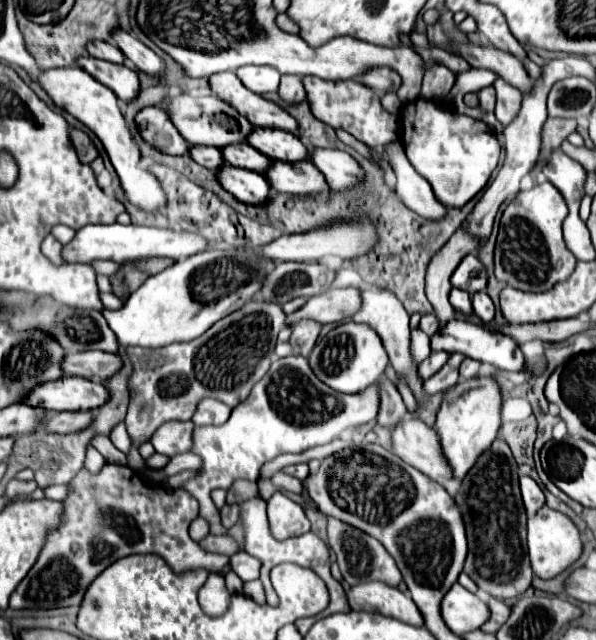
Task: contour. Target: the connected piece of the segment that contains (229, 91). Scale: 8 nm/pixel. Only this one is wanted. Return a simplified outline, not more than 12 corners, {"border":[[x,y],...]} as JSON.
{"border":[[233,72],[209,76],[219,98],[255,128],[299,130],[275,102],[245,88]]}

